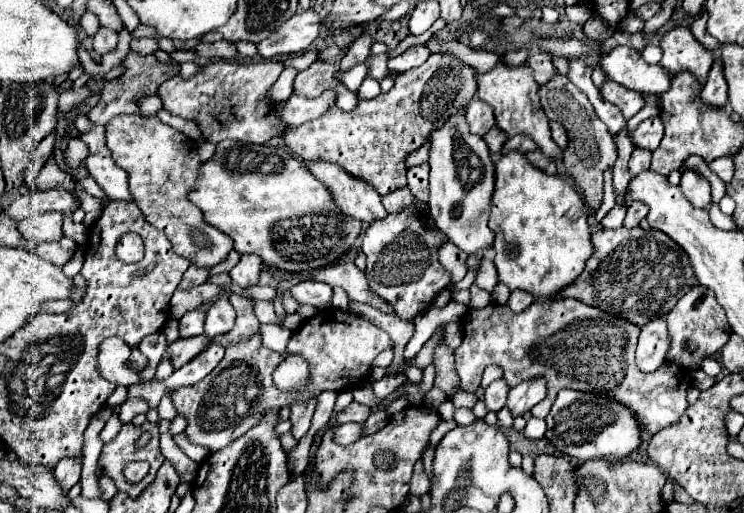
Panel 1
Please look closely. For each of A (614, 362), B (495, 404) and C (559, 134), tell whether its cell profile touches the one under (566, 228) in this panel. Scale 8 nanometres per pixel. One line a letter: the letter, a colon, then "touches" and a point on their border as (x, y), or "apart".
A: touches (547, 299)
B: apart
C: apart

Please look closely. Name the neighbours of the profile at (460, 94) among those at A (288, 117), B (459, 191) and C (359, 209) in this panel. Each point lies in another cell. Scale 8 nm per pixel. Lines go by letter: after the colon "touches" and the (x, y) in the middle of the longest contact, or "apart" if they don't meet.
A: touches (310, 119)
B: touches (444, 123)
C: touches (346, 172)

